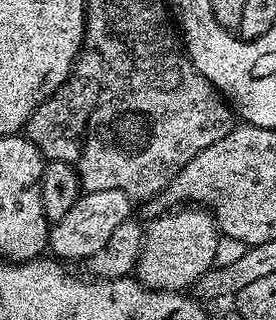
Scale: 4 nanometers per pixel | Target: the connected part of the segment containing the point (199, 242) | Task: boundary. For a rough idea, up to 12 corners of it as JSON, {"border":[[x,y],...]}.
{"border":[[173,208],[145,226],[137,281],[188,291],[215,265],[217,221]]}

